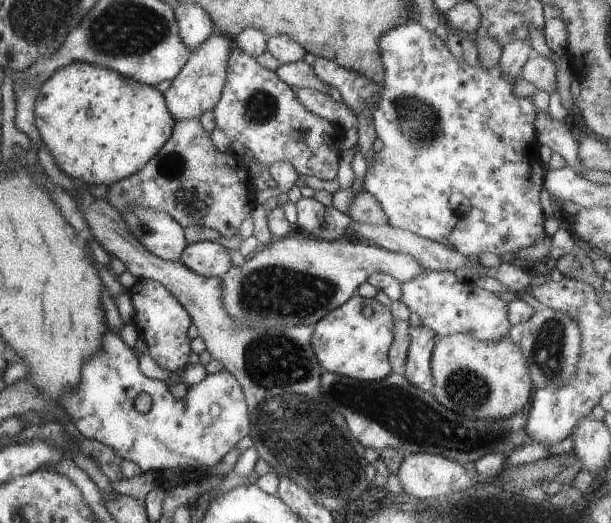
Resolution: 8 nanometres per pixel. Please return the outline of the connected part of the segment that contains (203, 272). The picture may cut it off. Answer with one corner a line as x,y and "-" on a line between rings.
200,241
188,244
180,255
179,262
200,276
220,278
232,268
231,249
218,243

